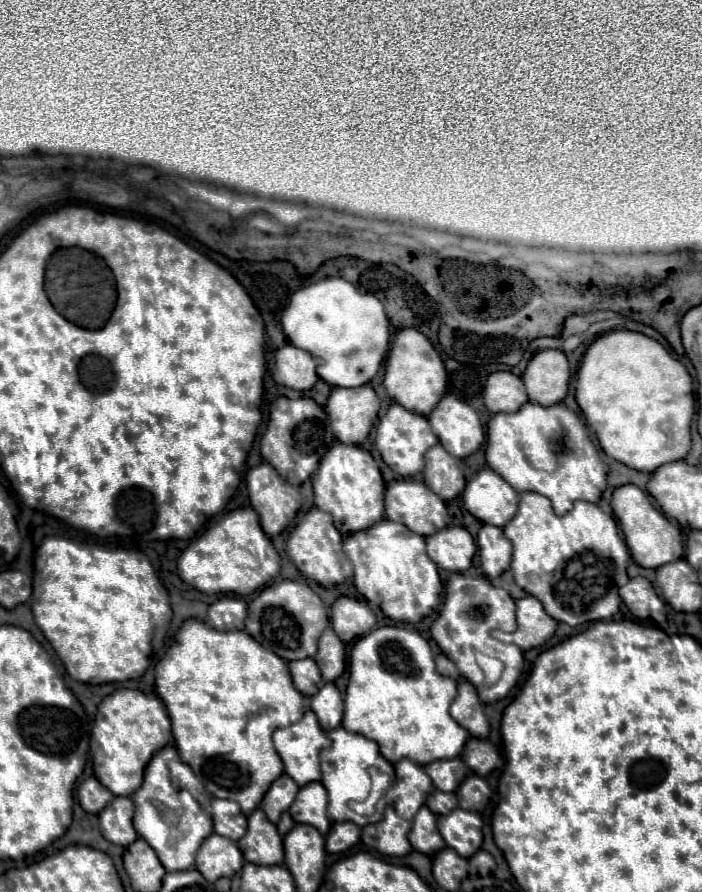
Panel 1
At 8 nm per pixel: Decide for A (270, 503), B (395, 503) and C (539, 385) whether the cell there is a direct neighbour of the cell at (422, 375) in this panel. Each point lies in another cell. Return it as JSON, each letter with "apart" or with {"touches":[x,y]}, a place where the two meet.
{"A":"apart","B":"apart","C":"apart"}

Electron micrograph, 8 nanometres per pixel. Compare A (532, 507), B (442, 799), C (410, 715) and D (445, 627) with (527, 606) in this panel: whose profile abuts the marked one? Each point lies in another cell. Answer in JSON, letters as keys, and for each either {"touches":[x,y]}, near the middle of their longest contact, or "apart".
{"A":{"touches":[543,607]},"B":"apart","C":"apart","D":{"touches":[515,618]}}

